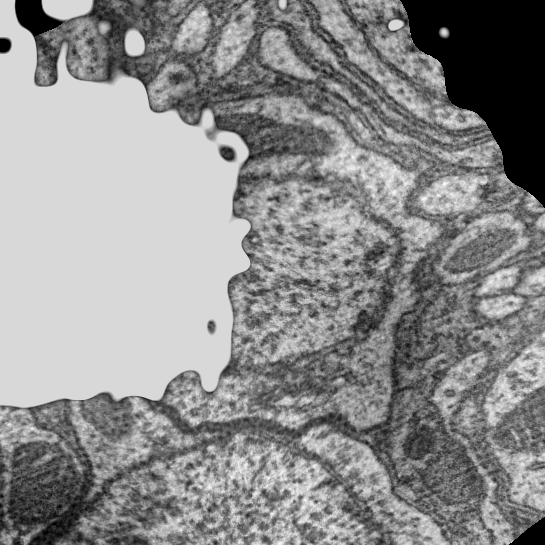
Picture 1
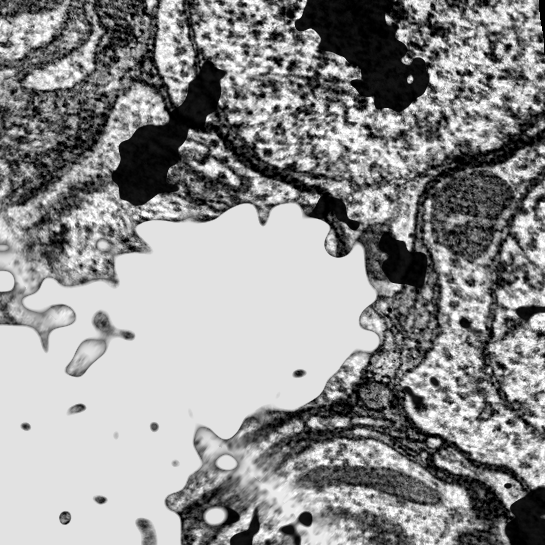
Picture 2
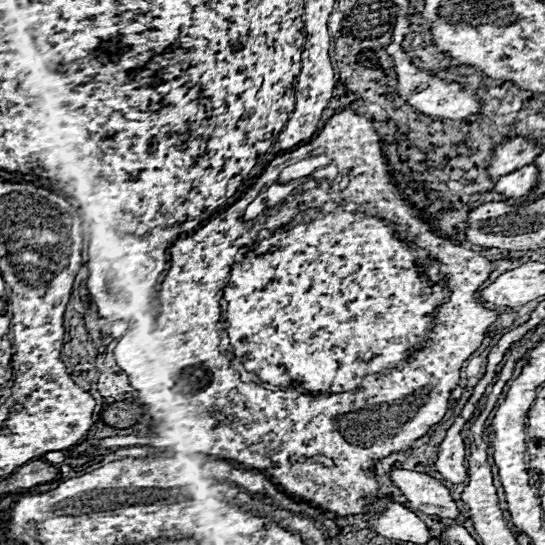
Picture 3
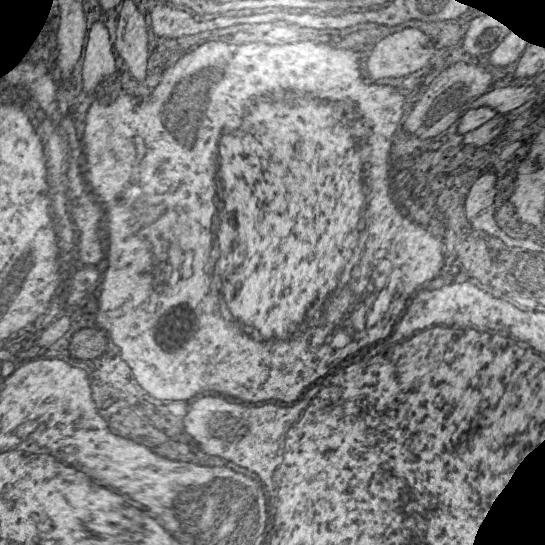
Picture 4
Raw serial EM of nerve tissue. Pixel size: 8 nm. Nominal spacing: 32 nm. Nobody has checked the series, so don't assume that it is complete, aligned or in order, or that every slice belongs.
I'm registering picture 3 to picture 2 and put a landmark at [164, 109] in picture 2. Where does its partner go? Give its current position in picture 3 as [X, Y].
[322, 130]

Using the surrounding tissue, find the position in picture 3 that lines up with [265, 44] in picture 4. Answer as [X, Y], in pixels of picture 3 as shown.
[456, 374]

